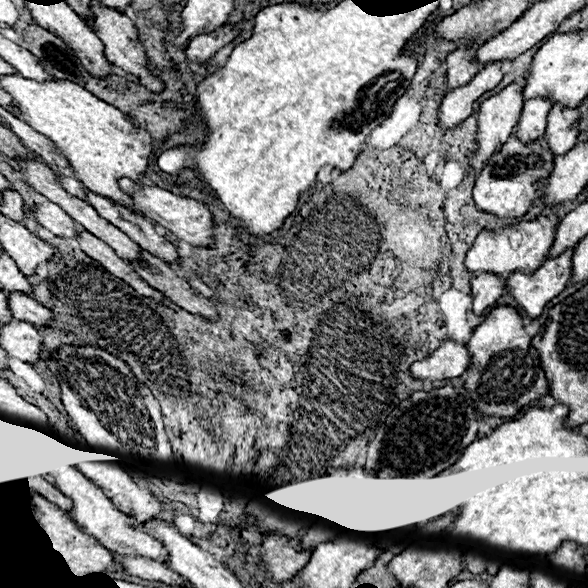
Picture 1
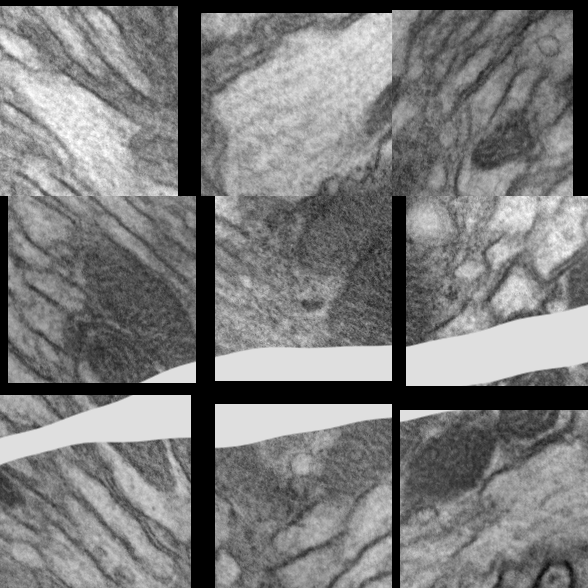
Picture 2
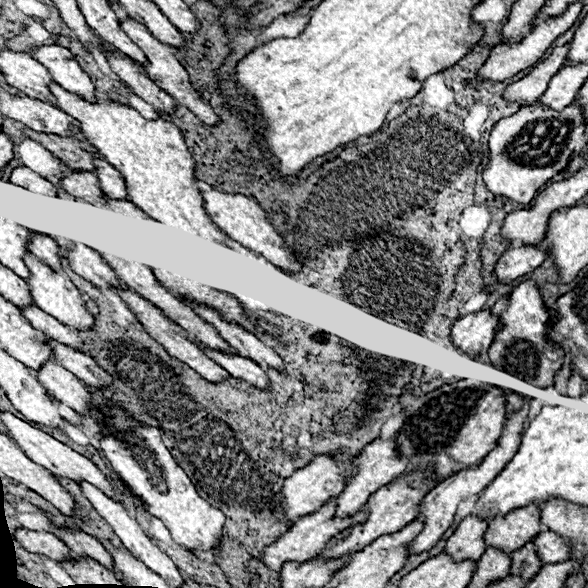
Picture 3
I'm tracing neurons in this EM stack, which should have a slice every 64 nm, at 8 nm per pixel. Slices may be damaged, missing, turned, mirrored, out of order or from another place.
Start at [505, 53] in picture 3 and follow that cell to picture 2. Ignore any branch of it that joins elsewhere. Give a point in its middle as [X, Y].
[450, 91]

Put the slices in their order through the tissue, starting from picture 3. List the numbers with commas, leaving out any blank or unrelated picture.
3, 2, 1

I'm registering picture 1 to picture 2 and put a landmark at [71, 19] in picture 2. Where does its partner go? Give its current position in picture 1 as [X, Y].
[92, 34]

